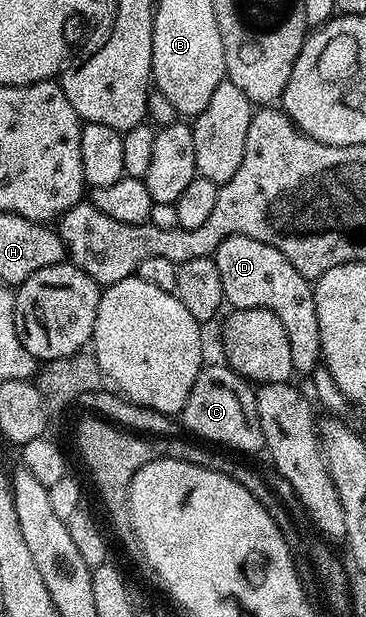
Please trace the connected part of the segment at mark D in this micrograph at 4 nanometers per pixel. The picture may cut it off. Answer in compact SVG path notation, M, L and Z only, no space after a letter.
M233 235L215 249L213 259L220 269L220 282L224 285L226 303L234 309L268 309L280 317L284 333L288 333L288 346L292 348L292 365L300 376L313 376L322 363L320 321L316 321L316 301L311 280L296 273L292 261L252 237Z

